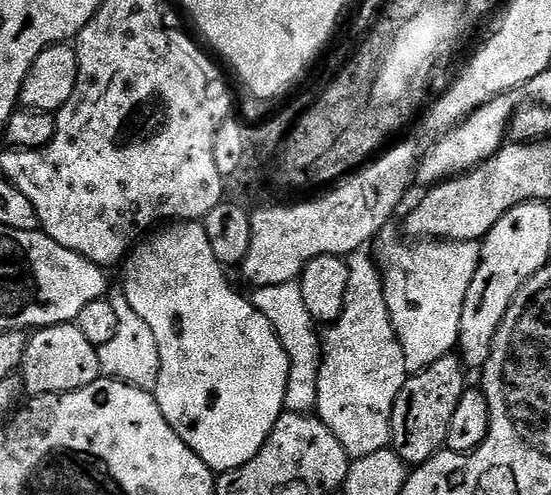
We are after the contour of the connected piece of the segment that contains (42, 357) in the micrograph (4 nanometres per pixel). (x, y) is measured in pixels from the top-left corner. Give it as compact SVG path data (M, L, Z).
M77 323L50 325L47 329L31 332L22 356L20 376L25 392L35 397L83 389L103 376L98 346L84 339Z

